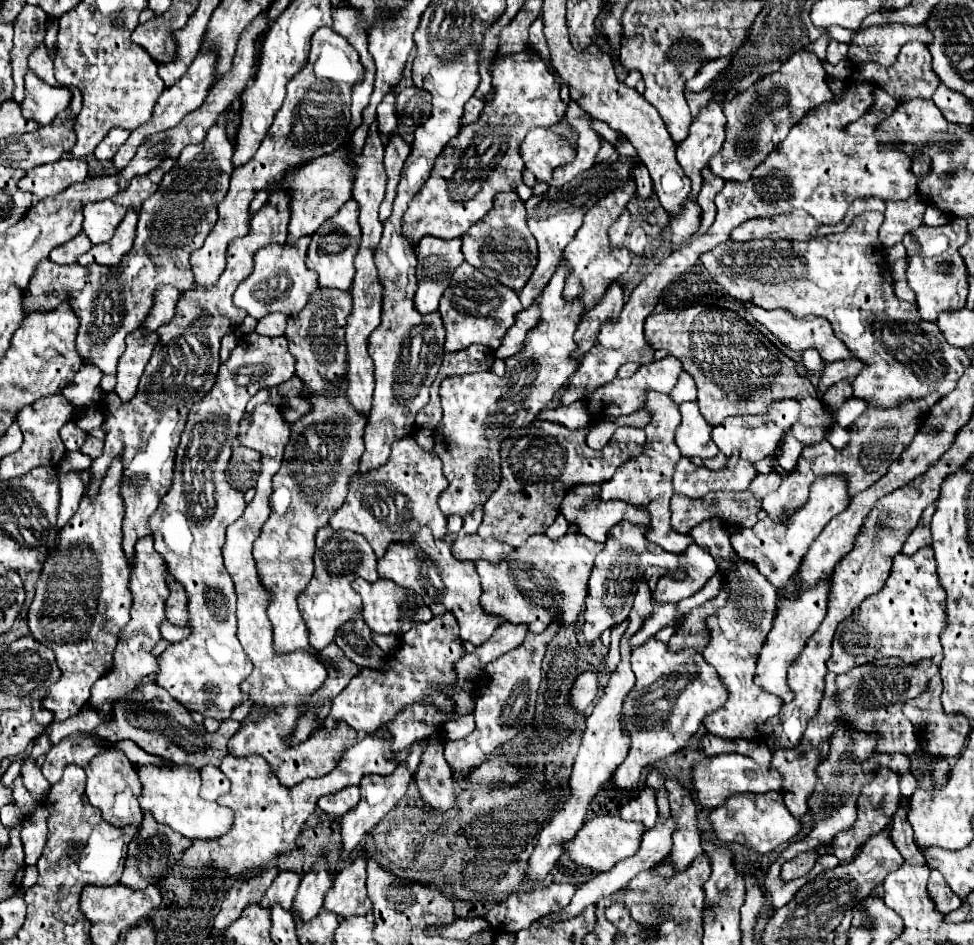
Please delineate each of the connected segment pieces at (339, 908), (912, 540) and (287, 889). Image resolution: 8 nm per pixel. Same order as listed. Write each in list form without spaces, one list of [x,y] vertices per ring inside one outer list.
[[[358,857],[352,865],[344,867],[324,899],[324,909],[334,911],[338,917],[366,917],[372,901],[366,895],[366,861]]]
[[[928,507],[928,509],[922,513],[922,517],[920,517],[920,523],[922,523],[922,525],[918,525],[918,527],[910,533],[908,541],[904,543],[902,553],[912,555],[912,553],[916,553],[916,551],[922,549],[922,547],[930,547],[930,527],[928,523],[930,523],[932,511],[934,511],[934,507]]]
[[[282,871],[274,883],[270,885],[270,889],[266,891],[266,895],[260,901],[260,907],[264,909],[272,909],[272,905],[280,905],[282,909],[290,909],[292,899],[298,891],[300,885],[300,877],[292,871]]]

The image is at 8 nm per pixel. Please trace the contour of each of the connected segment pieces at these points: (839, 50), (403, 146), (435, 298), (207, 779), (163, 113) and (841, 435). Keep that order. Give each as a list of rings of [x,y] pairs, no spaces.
[[[832,40],[827,47],[827,61],[833,65],[847,59],[849,45]]]
[[[390,135],[388,143],[384,147],[384,167],[388,173],[388,185],[386,185],[386,197],[380,205],[380,219],[388,219],[392,213],[392,201],[396,197],[396,185],[400,181],[400,169],[410,153],[410,145],[400,135]]]
[[[432,235],[422,237],[418,243],[418,291],[414,295],[414,307],[418,313],[426,315],[438,309],[440,297],[450,283],[450,275],[464,261],[460,251],[460,239],[432,239]]]
[[[206,765],[200,769],[202,775],[202,787],[200,787],[200,797],[206,801],[216,801],[220,795],[230,791],[230,781],[224,777],[224,773],[218,767]]]
[[[202,49],[202,51],[198,53],[198,57],[194,59],[194,63],[188,67],[186,75],[182,75],[182,79],[180,79],[178,83],[174,83],[172,87],[168,87],[168,89],[162,91],[162,95],[158,97],[158,103],[156,103],[156,107],[154,107],[154,115],[152,115],[150,123],[144,123],[142,127],[138,127],[138,131],[132,131],[132,133],[130,133],[130,139],[126,139],[126,143],[124,143],[124,145],[120,147],[120,151],[114,155],[112,165],[114,165],[116,171],[122,171],[122,169],[130,163],[130,159],[132,159],[134,153],[136,153],[136,149],[140,147],[140,143],[142,143],[148,135],[160,133],[160,131],[166,131],[166,129],[178,125],[190,111],[198,109],[198,107],[204,103],[204,99],[206,99],[206,95],[208,95],[208,89],[210,89],[212,83],[214,83],[214,63],[216,63],[216,53]]]
[[[832,425],[830,435],[826,435],[826,439],[828,439],[836,449],[842,449],[842,447],[846,447],[846,443],[848,443],[848,429],[838,427],[838,425]]]

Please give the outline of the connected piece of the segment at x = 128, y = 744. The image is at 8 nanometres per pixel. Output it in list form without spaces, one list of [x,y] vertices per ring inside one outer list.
[[[123,740],[117,743],[110,743],[108,741],[103,741],[103,749],[116,749],[122,751],[129,761],[136,766],[141,765],[165,765],[164,760],[161,757],[150,755],[138,747],[132,740]]]

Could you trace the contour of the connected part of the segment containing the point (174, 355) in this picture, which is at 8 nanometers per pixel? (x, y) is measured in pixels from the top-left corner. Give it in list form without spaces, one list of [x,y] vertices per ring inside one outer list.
[[[274,193],[268,199],[266,215],[254,215],[250,223],[250,231],[246,237],[234,239],[226,249],[226,269],[220,275],[214,287],[202,291],[196,287],[192,291],[184,291],[176,303],[176,313],[170,323],[158,327],[158,343],[154,347],[152,359],[144,369],[144,375],[138,385],[138,393],[122,403],[114,391],[100,389],[100,403],[104,423],[102,429],[106,431],[104,451],[98,459],[90,465],[90,481],[86,485],[86,495],[98,495],[98,483],[102,475],[106,475],[112,459],[120,455],[124,471],[120,481],[120,495],[124,499],[124,555],[128,561],[128,569],[134,569],[134,545],[138,539],[150,535],[148,517],[158,509],[162,495],[168,491],[172,483],[172,467],[174,455],[180,443],[180,433],[184,431],[184,423],[188,417],[190,397],[188,391],[194,389],[212,389],[220,365],[220,339],[234,331],[234,325],[242,325],[246,311],[238,309],[232,303],[232,293],[236,291],[238,283],[252,273],[252,257],[260,247],[270,243],[284,243],[286,241],[286,227],[290,219],[288,197],[282,193]]]

